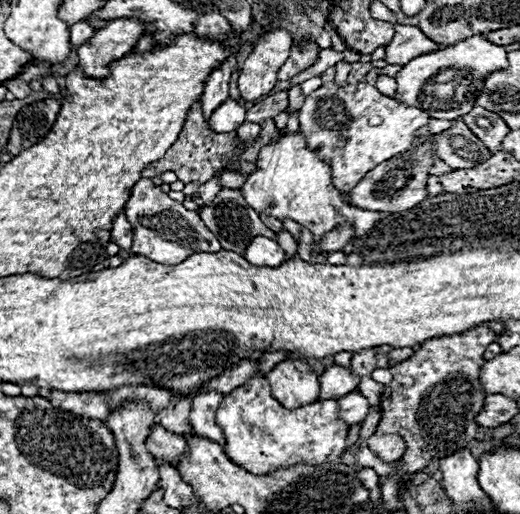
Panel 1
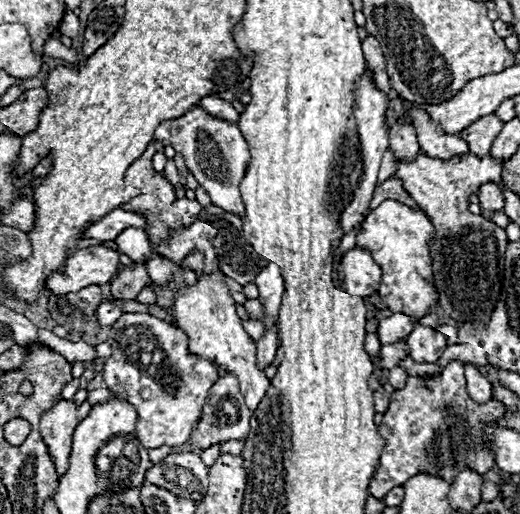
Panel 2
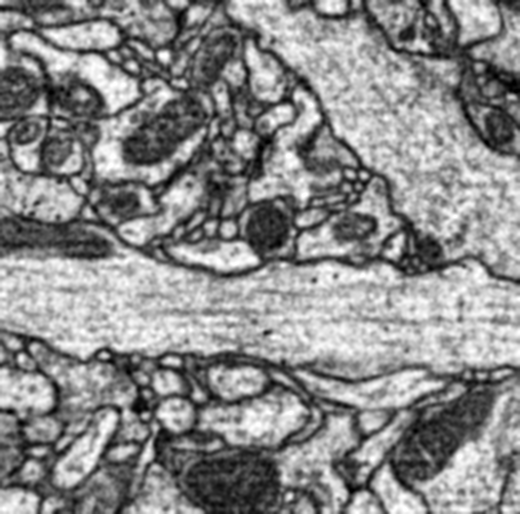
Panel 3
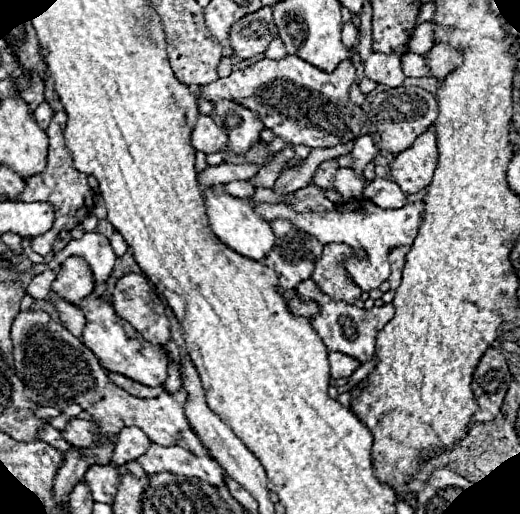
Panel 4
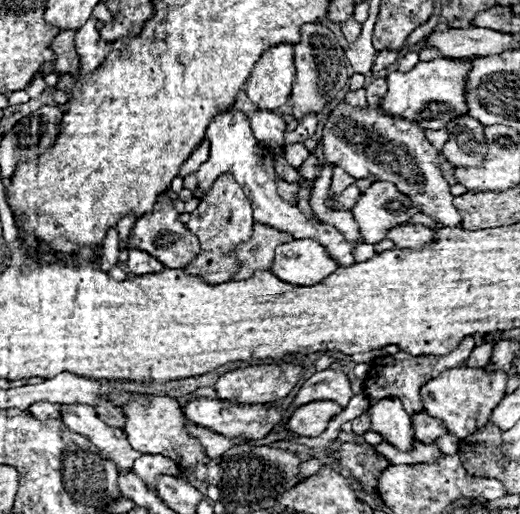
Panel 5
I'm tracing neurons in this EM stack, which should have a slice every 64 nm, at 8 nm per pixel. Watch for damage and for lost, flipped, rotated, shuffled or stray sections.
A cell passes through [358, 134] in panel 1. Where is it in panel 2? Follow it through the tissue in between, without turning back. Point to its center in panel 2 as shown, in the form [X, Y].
[151, 363]

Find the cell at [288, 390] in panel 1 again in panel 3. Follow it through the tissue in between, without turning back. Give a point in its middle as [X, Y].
[232, 383]

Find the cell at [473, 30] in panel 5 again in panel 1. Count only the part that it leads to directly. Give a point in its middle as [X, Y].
[408, 42]

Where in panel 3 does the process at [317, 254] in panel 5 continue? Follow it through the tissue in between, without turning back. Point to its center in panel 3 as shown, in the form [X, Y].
[232, 257]

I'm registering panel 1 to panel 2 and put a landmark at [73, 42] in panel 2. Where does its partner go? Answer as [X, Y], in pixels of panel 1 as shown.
[40, 91]

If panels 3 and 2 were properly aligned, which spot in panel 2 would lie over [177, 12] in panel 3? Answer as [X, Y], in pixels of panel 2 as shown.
[35, 355]

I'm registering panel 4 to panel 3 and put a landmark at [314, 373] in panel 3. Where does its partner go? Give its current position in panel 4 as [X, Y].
[195, 366]

